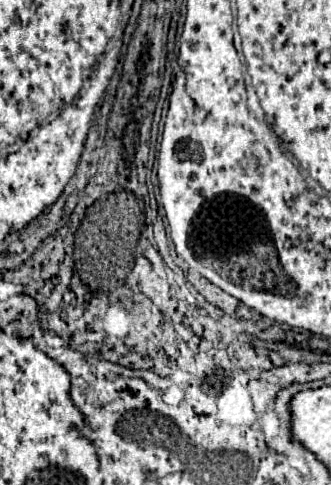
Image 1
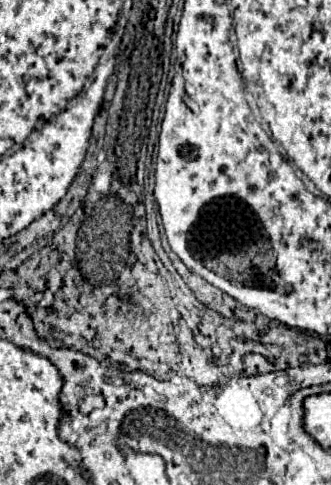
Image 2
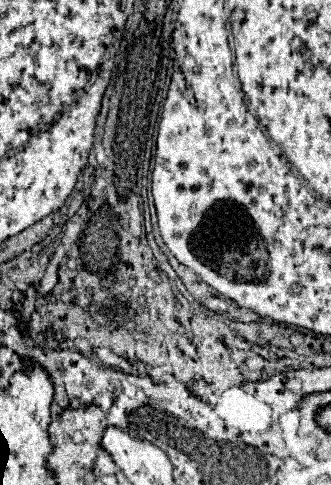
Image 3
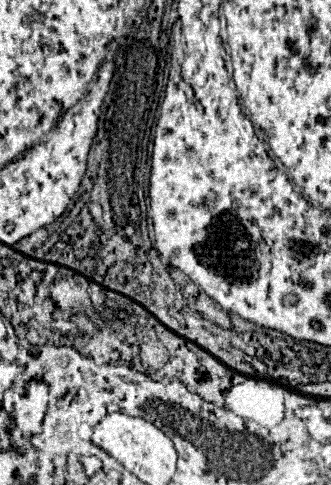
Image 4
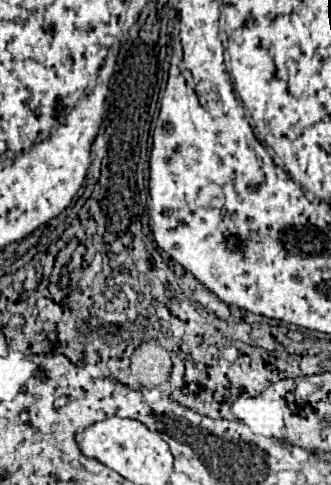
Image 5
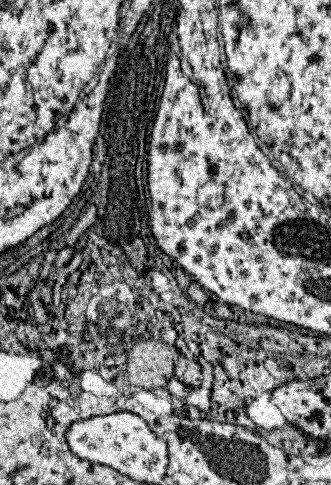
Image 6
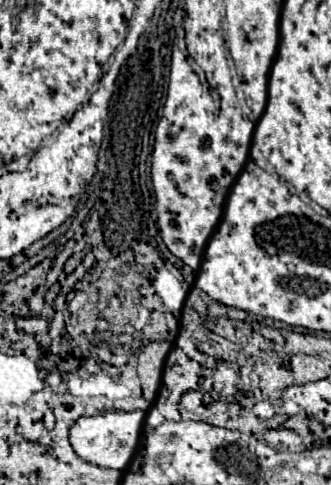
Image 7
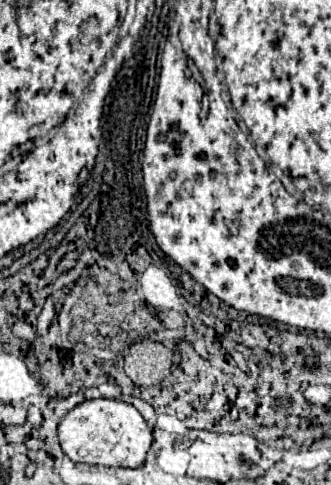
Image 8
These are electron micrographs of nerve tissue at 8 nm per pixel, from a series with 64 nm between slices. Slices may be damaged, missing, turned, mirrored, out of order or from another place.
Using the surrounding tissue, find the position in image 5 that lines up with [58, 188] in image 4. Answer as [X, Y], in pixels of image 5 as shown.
[61, 181]

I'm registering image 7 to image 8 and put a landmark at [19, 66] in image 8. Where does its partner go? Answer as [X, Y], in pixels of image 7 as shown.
[21, 67]

